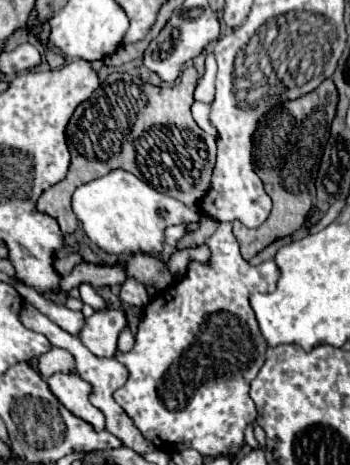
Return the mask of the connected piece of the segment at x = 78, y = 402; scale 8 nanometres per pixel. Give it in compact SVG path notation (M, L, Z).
M57 373L47 379L47 385L65 409L89 423L95 431L105 429L105 415L101 415L101 411L89 403L91 385L87 381L83 381L79 375Z

